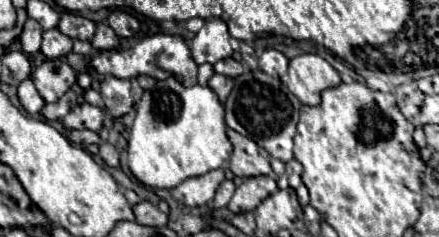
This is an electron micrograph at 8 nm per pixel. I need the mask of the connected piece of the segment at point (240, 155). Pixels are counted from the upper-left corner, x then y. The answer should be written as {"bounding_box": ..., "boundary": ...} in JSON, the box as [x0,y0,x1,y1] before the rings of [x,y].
{"bounding_box":[228,129,272,177],"boundary":[[[228,129],[228,139],[234,145],[232,157],[230,157],[230,171],[236,177],[256,177],[256,175],[272,175],[270,157],[268,153],[258,147],[252,139]]]}

